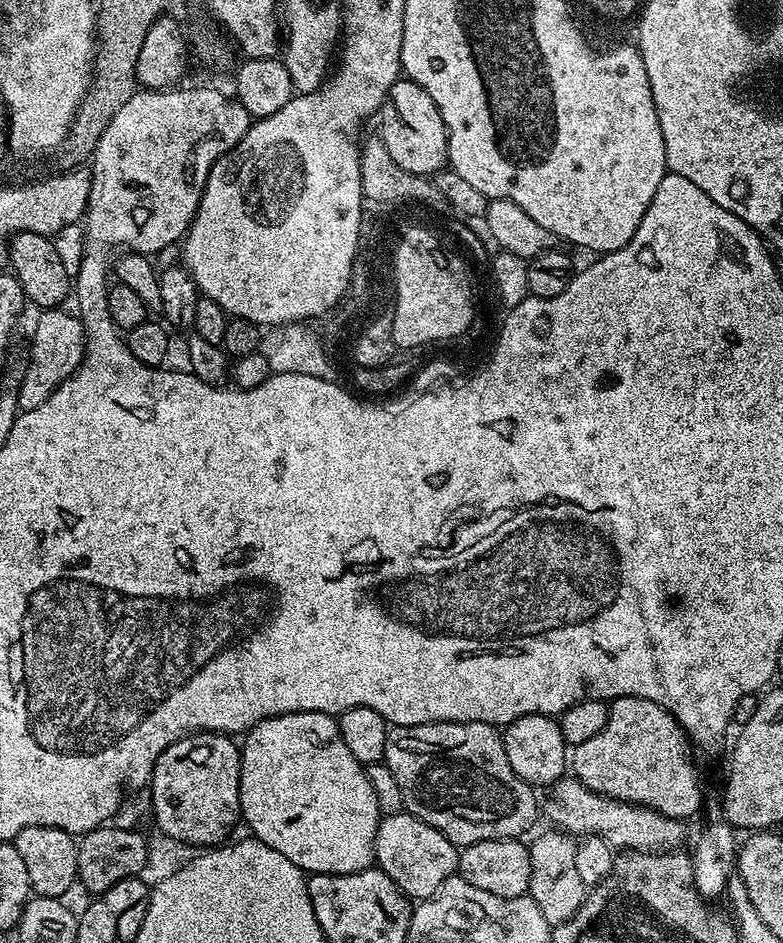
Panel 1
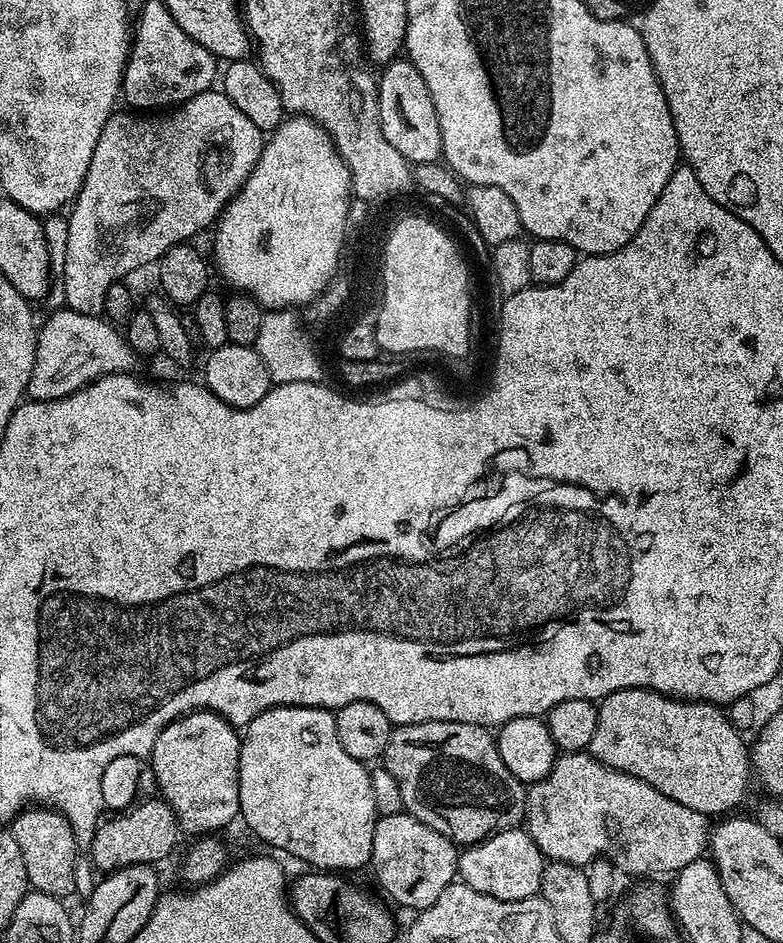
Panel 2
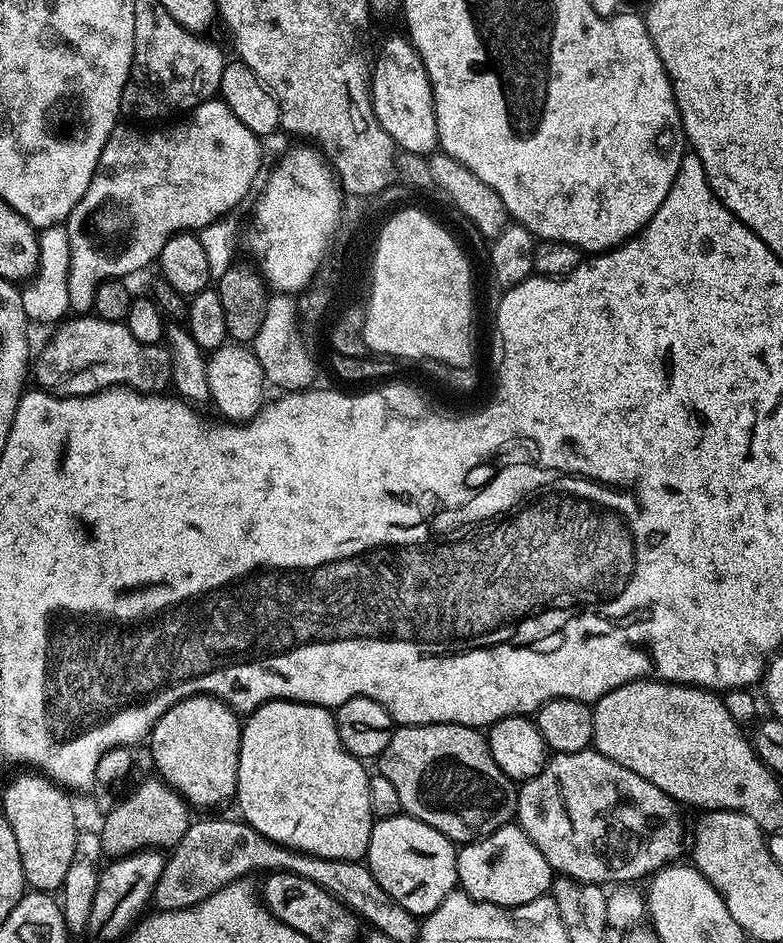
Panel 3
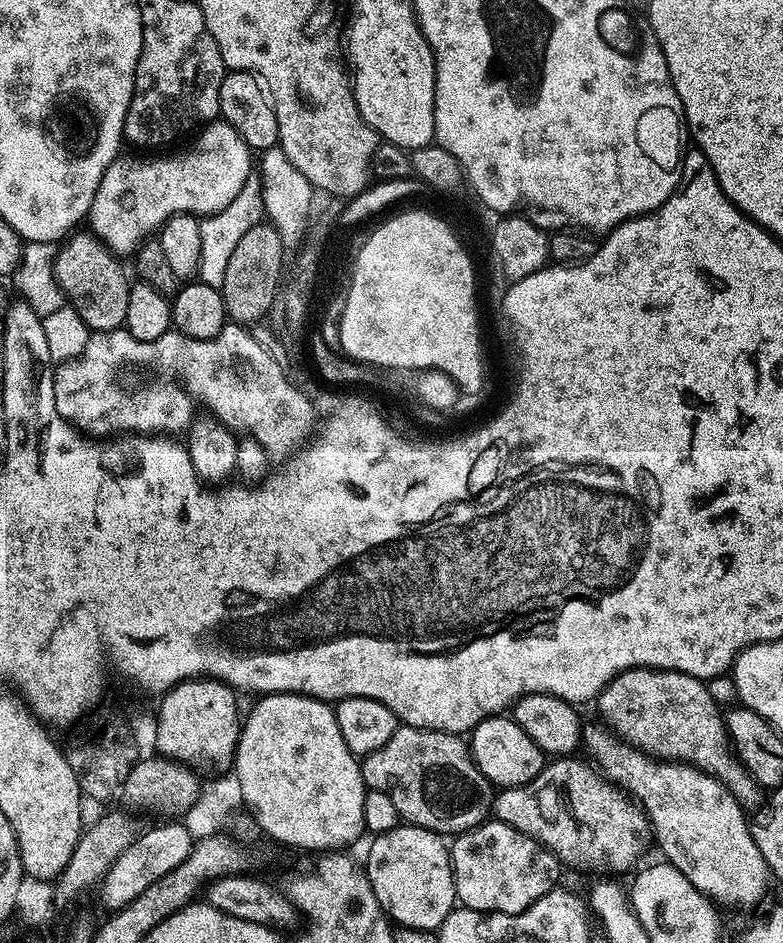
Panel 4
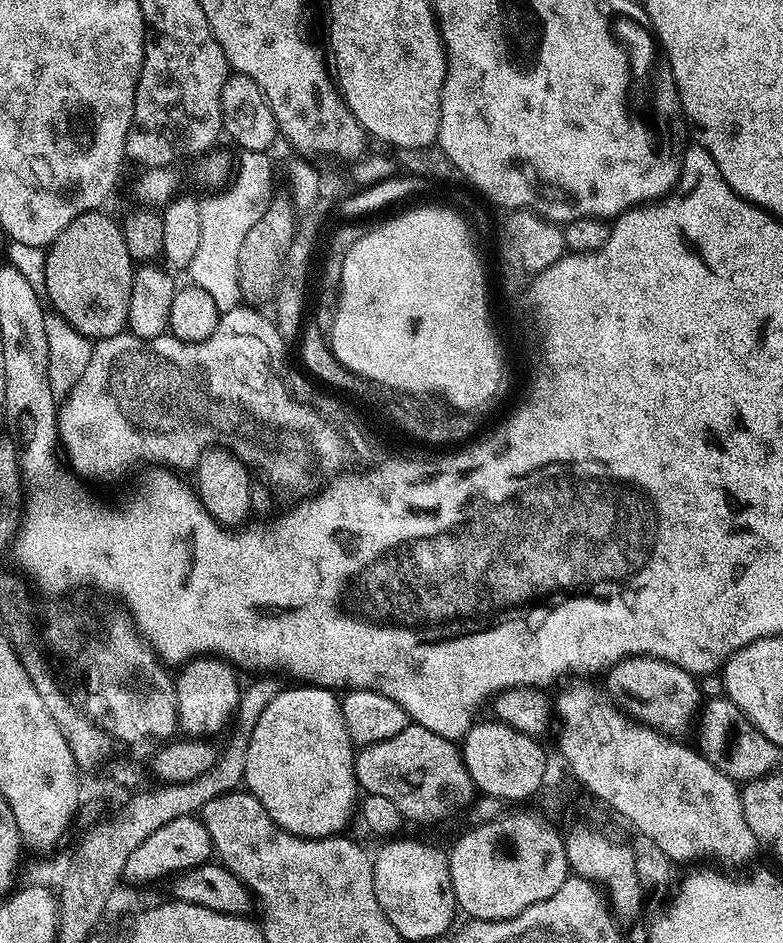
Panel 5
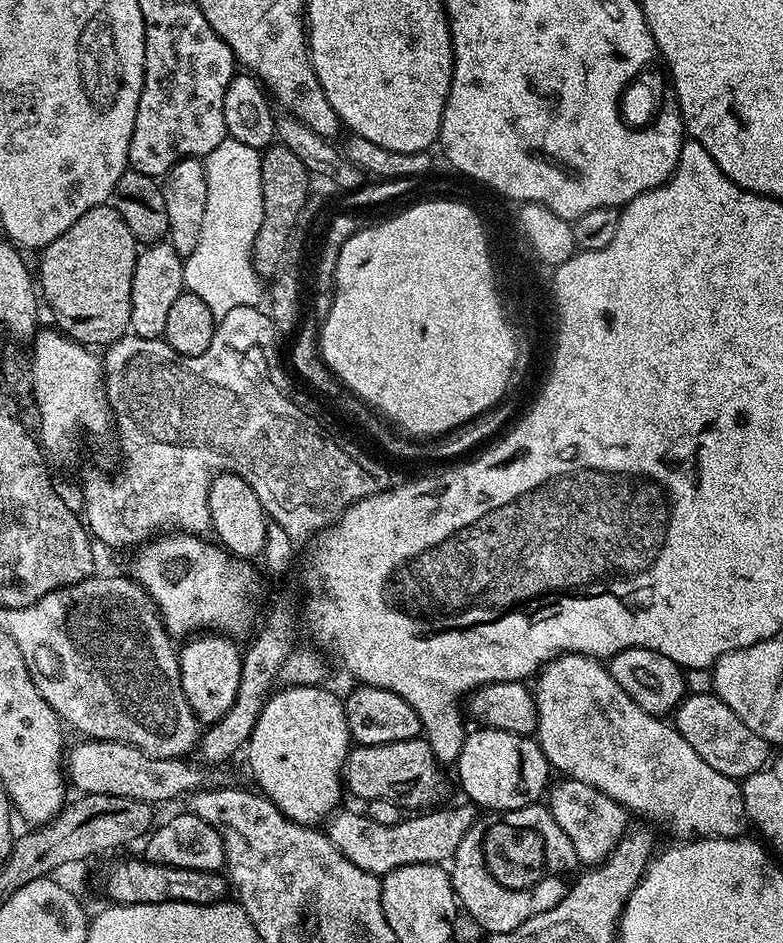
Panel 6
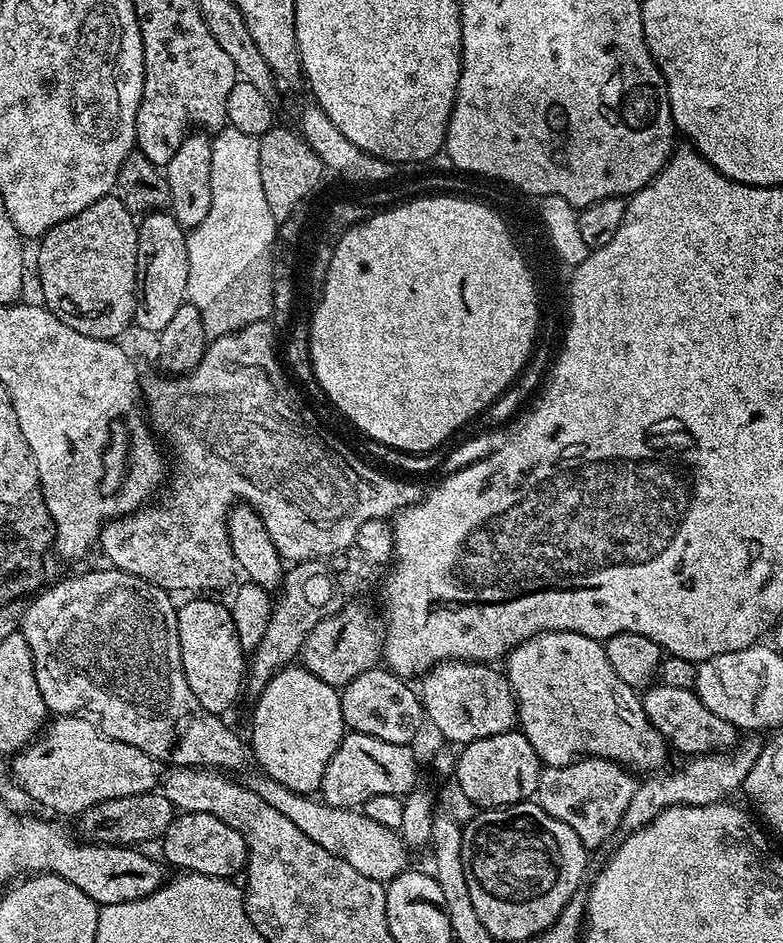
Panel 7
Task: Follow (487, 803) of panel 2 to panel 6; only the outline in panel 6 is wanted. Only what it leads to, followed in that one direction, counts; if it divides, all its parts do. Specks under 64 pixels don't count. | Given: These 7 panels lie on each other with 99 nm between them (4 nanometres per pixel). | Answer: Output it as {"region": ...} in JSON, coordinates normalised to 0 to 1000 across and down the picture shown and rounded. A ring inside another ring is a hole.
{"region":[[[533,783],[519,787],[498,787],[473,791],[462,789],[451,792],[444,799],[437,820],[438,830],[465,850],[493,846],[510,853],[512,858],[536,859],[557,844],[562,836],[563,807],[557,805],[554,795],[545,784]]]}

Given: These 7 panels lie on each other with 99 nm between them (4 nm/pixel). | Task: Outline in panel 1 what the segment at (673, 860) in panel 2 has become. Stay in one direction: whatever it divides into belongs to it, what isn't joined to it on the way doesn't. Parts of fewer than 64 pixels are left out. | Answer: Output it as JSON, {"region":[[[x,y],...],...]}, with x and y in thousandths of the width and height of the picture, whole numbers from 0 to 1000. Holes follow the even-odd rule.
{"region":[[[732,823],[713,827],[704,840],[700,863],[709,873],[706,875],[727,885],[738,889],[768,887],[785,900],[816,903],[860,902],[872,896],[870,894],[876,887],[877,877],[872,871],[857,869],[817,853],[794,852],[766,843],[743,834],[741,827]]]}

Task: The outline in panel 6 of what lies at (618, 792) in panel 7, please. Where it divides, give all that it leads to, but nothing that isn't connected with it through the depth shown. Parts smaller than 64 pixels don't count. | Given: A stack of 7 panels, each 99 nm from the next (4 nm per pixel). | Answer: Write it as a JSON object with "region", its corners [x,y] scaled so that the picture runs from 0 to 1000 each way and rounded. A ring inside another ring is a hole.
{"region":[[[715,825],[709,831],[710,828],[699,837],[697,856],[705,862],[708,872],[718,876],[718,884],[728,889],[728,897],[733,897],[737,913],[746,918],[770,914],[805,877],[802,858],[748,829]]]}

